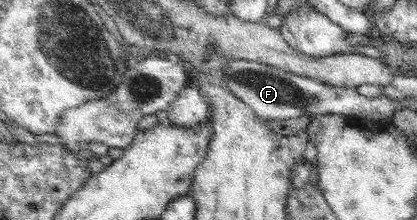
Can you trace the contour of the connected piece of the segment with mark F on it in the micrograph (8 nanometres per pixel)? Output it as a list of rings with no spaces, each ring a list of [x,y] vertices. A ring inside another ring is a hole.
[[[232,59],[225,65],[225,72],[228,77],[223,79],[223,84],[227,86],[227,91],[233,93],[235,97],[243,101],[245,105],[249,106],[255,116],[263,121],[277,121],[277,119],[295,119],[301,117],[305,113],[309,113],[312,117],[317,115],[333,115],[341,114],[346,116],[354,116],[356,119],[370,120],[370,121],[383,121],[388,123],[391,121],[395,111],[401,110],[399,101],[388,99],[387,97],[363,97],[361,93],[357,93],[355,88],[341,87],[335,89],[333,86],[314,81],[307,77],[301,77],[281,69],[275,69],[269,65],[262,65],[255,61]]]

